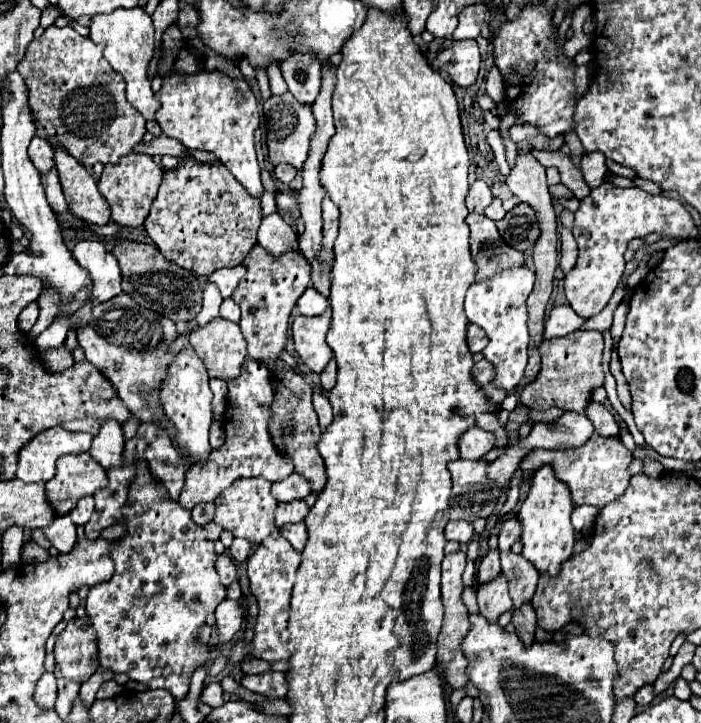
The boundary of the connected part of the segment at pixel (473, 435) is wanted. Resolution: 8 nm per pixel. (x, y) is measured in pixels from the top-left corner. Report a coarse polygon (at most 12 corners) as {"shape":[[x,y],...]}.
{"shape":[[470,427],[460,441],[462,459],[482,459],[496,439]]}

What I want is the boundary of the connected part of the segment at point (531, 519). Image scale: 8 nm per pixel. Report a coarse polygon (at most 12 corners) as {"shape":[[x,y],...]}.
{"shape":[[550,465],[518,511],[522,555],[558,575],[572,555],[574,503]]}

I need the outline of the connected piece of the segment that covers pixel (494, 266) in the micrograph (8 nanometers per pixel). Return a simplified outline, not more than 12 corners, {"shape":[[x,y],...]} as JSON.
{"shape":[[468,215],[476,281],[522,267],[526,257],[496,223]]}

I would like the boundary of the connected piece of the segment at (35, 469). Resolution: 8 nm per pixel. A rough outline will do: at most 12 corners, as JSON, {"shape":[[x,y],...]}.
{"shape":[[46,429],[18,453],[16,477],[50,481],[66,453],[88,451],[92,435]]}

